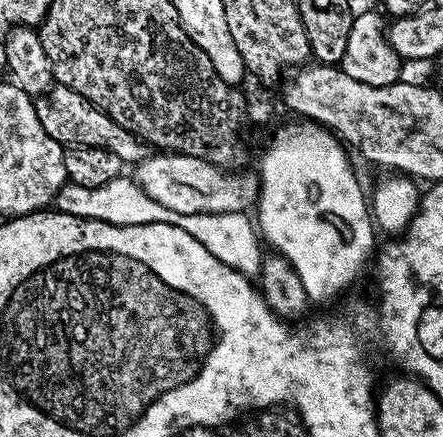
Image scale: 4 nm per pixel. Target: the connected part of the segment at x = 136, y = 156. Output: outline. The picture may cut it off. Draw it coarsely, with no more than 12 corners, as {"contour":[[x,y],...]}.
{"contour":[[58,83],[34,98],[41,127],[64,147],[149,156],[137,135]]}

